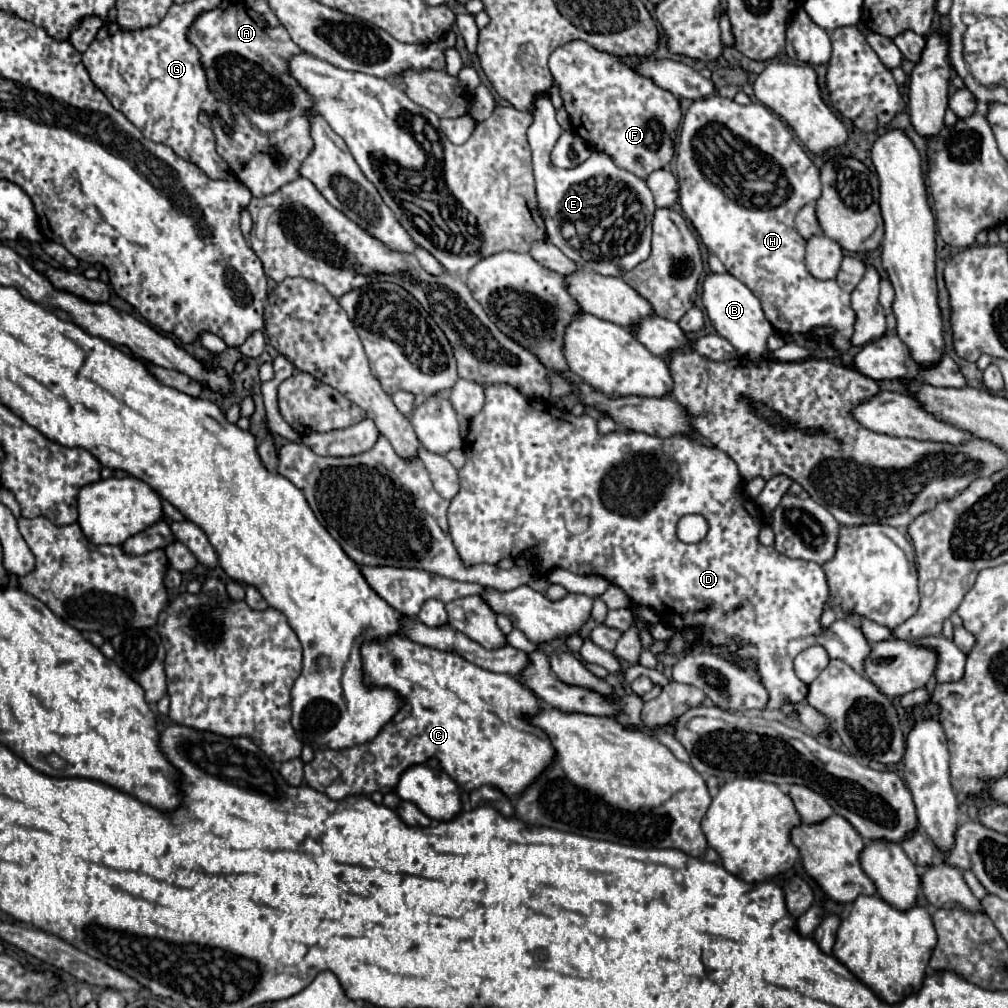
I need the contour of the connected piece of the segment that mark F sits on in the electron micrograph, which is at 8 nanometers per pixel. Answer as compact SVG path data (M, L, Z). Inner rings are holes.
M569 42L565 46L559 46L549 58L549 70L555 78L555 84L559 86L563 108L571 118L571 128L589 144L589 148L605 152L613 158L617 168L637 174L643 180L651 172L671 162L675 154L673 134L683 118L679 100L671 92L661 90L649 78L633 74L633 70L629 70L617 56L593 50L591 46L585 46L585 42Z

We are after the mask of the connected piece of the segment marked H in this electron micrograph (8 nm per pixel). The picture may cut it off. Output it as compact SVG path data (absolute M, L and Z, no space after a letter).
M709 96L709 98L701 98L695 100L691 104L691 108L685 114L683 120L683 128L681 128L681 140L679 140L679 150L677 150L677 158L675 158L675 168L677 168L677 180L679 180L679 204L685 212L685 216L691 220L691 224L695 226L695 230L699 232L703 244L707 246L709 252L713 252L723 266L727 268L729 274L733 274L735 278L739 278L761 302L763 312L767 316L767 320L771 322L771 326L775 328L775 334L785 338L789 334L809 334L817 328L831 328L833 332L827 336L829 344L839 350L839 352L847 352L851 348L851 336L853 336L853 328L855 328L855 312L851 308L851 296L847 292L843 292L835 280L817 280L809 274L809 270L805 268L805 238L801 238L801 234L797 234L795 228L795 216L797 212L805 206L805 204L815 204L821 196L821 180L819 180L819 170L817 166L811 162L811 158L805 154L805 150L795 142L793 134L787 130L787 126L763 104L749 104L749 106L739 106L737 102L723 98L723 96Z

